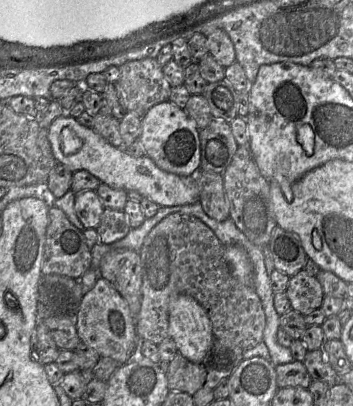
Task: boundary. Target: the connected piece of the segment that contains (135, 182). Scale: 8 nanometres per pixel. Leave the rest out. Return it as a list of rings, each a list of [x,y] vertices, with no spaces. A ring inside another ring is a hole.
[[[66,113],[49,125],[47,137],[57,164],[66,166],[72,172],[88,171],[101,183],[127,192],[136,191],[159,207],[187,205],[199,201],[199,185],[196,177],[181,177],[163,171],[147,155],[133,157],[124,148],[110,145],[92,128],[82,126]]]

